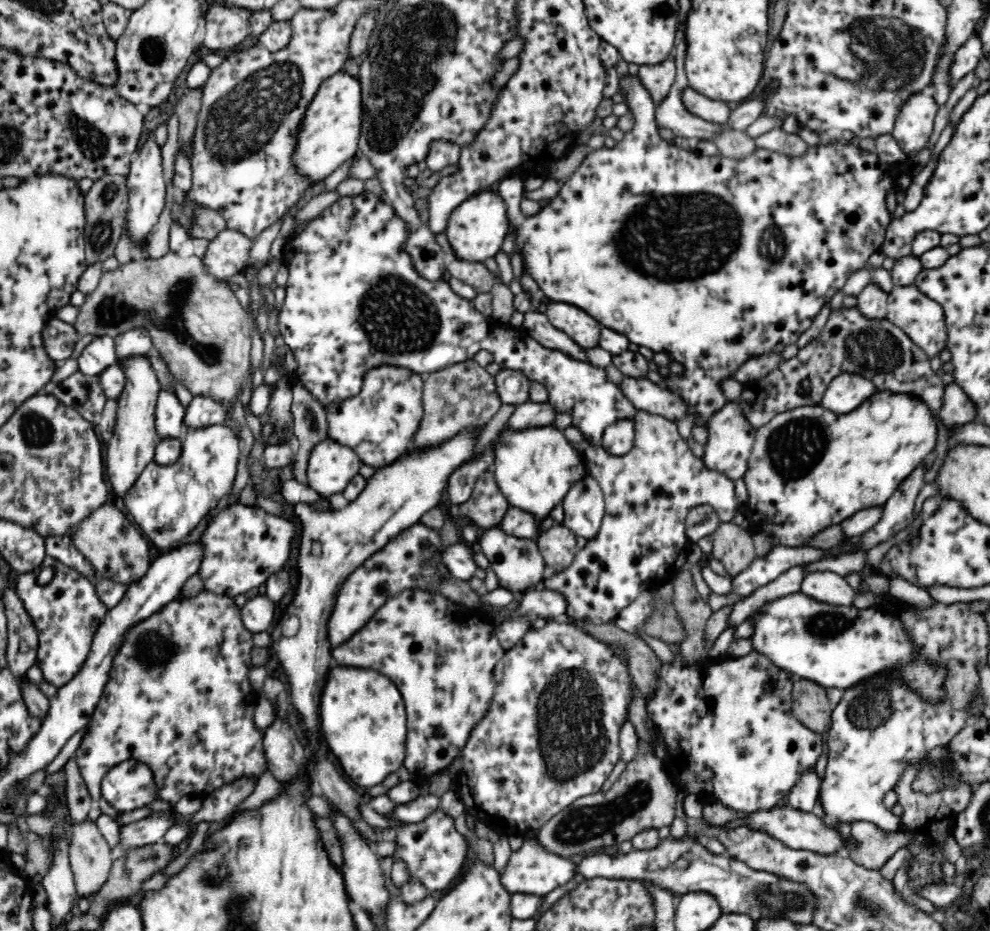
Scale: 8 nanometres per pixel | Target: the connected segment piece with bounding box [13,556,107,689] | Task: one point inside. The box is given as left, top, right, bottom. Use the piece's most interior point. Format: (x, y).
(66, 610)

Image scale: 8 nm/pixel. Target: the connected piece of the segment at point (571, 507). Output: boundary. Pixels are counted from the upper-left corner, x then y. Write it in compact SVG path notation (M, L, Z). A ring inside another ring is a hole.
M587 475L576 482L562 501L566 525L576 536L594 540L605 515L605 498L598 482Z

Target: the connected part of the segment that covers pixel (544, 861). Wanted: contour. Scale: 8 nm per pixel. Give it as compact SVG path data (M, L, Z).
M535 836L524 838L522 846L515 852L512 851L506 868L501 872L501 881L510 895L517 893L534 894L544 898L555 889L561 890L576 874L576 863L560 856L560 854L552 854L539 844L539 840Z

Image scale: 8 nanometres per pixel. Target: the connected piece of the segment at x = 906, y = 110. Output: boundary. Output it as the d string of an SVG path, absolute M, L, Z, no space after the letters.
M928 91L908 97L901 106L892 129L892 136L908 156L920 152L932 134L938 104Z

